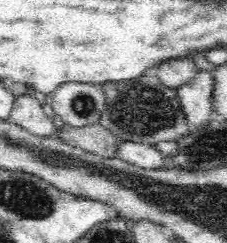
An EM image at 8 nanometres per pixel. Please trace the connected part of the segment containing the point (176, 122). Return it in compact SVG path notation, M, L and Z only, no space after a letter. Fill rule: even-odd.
M142 74L129 81L102 84L106 100L99 124L109 129L122 142L156 146L161 141L175 141L189 133L186 116L178 101L178 91L160 82L158 76Z

